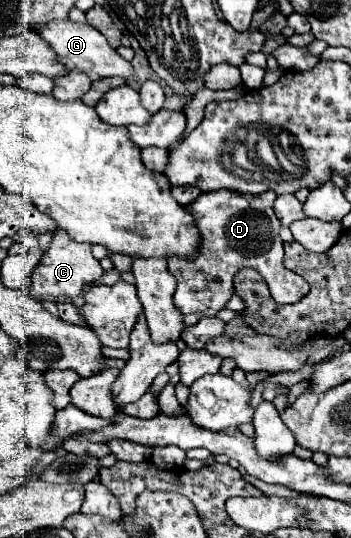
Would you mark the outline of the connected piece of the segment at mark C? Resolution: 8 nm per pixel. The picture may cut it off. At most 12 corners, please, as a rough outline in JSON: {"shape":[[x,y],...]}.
{"shape":[[58,229],[34,269],[32,295],[74,299],[104,269],[92,245]]}

